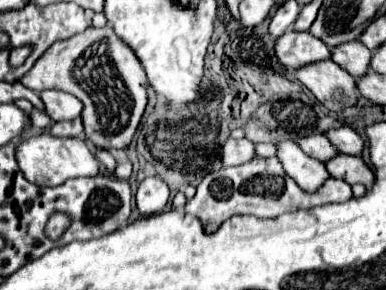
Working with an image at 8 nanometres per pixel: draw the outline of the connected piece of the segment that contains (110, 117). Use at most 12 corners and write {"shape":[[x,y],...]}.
{"shape":[[111,25],[53,43],[21,77],[77,95],[85,137],[127,149],[147,105]]}

